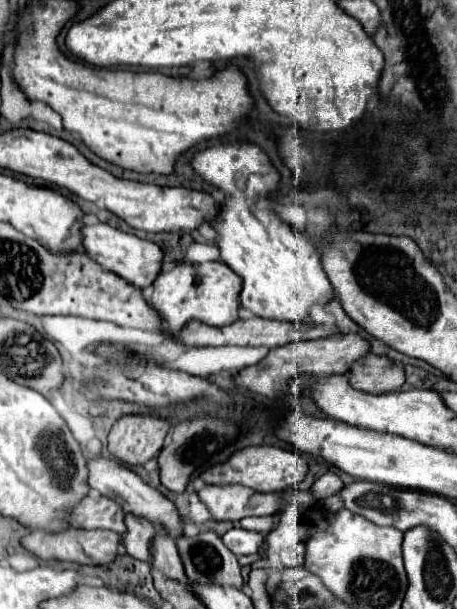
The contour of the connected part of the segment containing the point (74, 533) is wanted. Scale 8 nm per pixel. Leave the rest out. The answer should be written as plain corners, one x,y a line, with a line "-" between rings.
68,529
64,533
44,533
44,531
30,531
24,539
22,545
38,555
40,559
60,559
60,561
76,561
84,565
108,565
112,563
122,545
122,535
106,529
96,529
96,531
86,531
86,529

